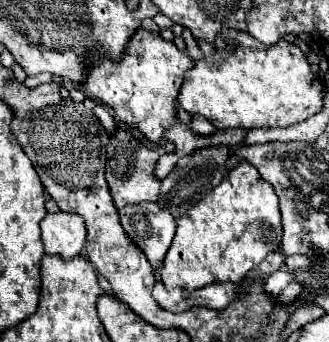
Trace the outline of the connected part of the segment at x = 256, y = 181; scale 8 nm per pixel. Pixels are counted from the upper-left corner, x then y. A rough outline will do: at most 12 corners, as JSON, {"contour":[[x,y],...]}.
{"contour":[[240,161],[176,221],[168,289],[238,283],[280,235],[278,197]]}

